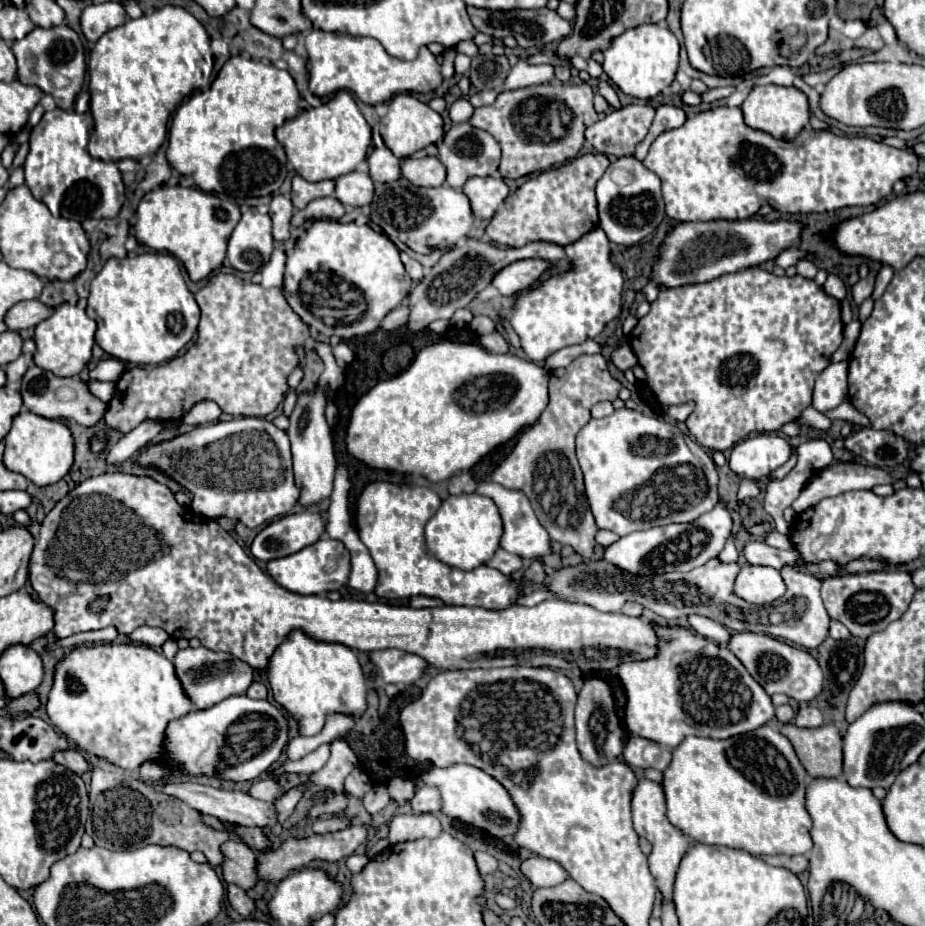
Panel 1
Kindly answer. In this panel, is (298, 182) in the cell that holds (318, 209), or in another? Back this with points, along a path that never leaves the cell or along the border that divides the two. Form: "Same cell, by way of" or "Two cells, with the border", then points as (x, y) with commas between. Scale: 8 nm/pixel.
Two cells, with the border (295, 210), (305, 208), (305, 206), (307, 206), (309, 202), (312, 202), (317, 198), (324, 198), (327, 196), (335, 195)

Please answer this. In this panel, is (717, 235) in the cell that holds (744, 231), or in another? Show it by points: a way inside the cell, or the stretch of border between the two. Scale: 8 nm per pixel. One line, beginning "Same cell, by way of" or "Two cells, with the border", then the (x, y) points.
Same cell, by way of (724, 228)

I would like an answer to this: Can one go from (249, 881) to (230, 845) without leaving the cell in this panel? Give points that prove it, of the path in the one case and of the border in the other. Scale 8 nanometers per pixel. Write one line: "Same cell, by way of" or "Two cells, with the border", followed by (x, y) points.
Same cell, by way of (243, 862)

